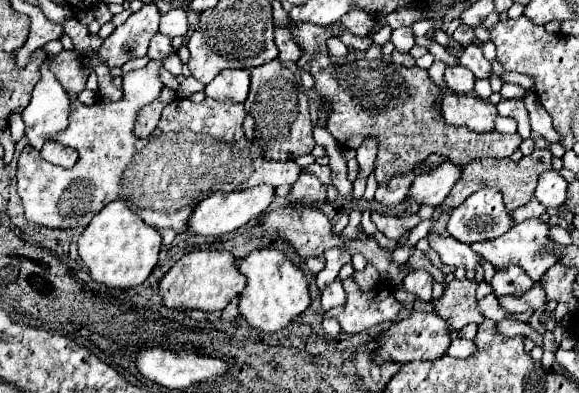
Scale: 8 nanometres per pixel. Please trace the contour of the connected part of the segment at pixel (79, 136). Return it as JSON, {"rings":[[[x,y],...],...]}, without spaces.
{"rings":[[[63,50],[61,54],[51,56],[49,68],[65,86],[71,98],[69,124],[65,130],[55,134],[55,142],[75,148],[79,152],[79,160],[73,168],[61,168],[45,162],[39,156],[39,150],[35,150],[33,146],[23,148],[17,166],[17,192],[23,200],[25,216],[29,222],[47,228],[85,228],[105,204],[121,196],[121,172],[129,168],[133,152],[137,152],[137,148],[139,152],[141,148],[145,148],[145,140],[139,140],[133,134],[133,120],[141,106],[149,104],[161,93],[164,85],[159,78],[159,70],[162,66],[161,60],[149,60],[145,68],[123,74],[123,82],[127,82],[127,88],[121,100],[111,102],[99,98],[95,104],[87,106],[77,100],[87,80],[87,74],[83,72],[79,62],[79,54]]]}

